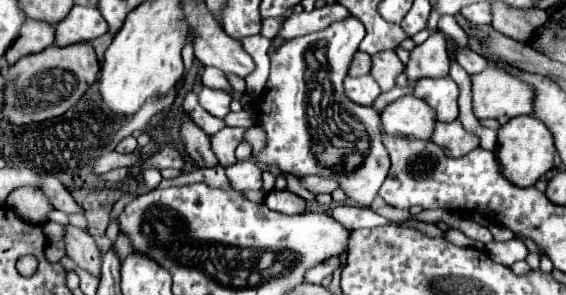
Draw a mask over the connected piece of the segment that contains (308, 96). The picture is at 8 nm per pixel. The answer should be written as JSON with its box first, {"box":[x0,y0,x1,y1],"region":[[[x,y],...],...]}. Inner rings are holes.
{"box":[257,17,391,207],"region":[[[349,17],[343,23],[327,27],[325,31],[285,41],[283,47],[271,55],[271,75],[259,101],[261,111],[257,111],[257,117],[263,119],[265,125],[267,147],[261,151],[257,161],[261,165],[275,163],[277,167],[283,167],[285,173],[297,177],[319,175],[333,179],[357,205],[369,207],[377,197],[377,191],[383,185],[391,163],[387,149],[381,143],[381,119],[377,109],[371,105],[363,107],[353,103],[343,91],[343,79],[349,73],[349,65],[363,37],[363,23],[359,23],[355,17]]]}

